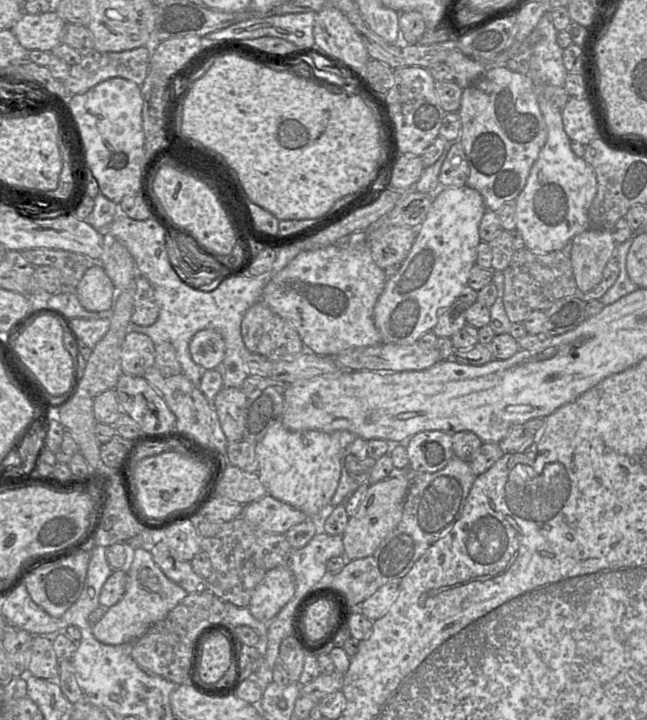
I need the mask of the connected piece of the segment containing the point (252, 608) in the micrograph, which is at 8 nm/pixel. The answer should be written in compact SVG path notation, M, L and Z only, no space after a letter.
M289 566L269 570L253 590L248 609L258 620L270 622L295 594L295 578Z

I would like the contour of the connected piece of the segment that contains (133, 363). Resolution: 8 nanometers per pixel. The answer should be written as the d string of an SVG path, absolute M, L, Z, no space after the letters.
M129 331L122 345L121 368L124 374L143 376L155 364L155 344L146 334Z

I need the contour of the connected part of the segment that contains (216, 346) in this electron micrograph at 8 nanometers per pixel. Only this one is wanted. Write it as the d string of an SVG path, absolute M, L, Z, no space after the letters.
M202 329L190 340L189 352L193 361L203 369L219 369L225 355L225 342L218 331Z

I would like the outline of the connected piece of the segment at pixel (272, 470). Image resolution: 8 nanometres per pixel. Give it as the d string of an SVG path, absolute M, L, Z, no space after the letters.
M276 423L255 444L258 460L258 475L267 493L274 498L303 511L308 518L321 516L321 511L330 504L341 477L341 452L334 444L331 433L320 430L290 431L282 423Z

